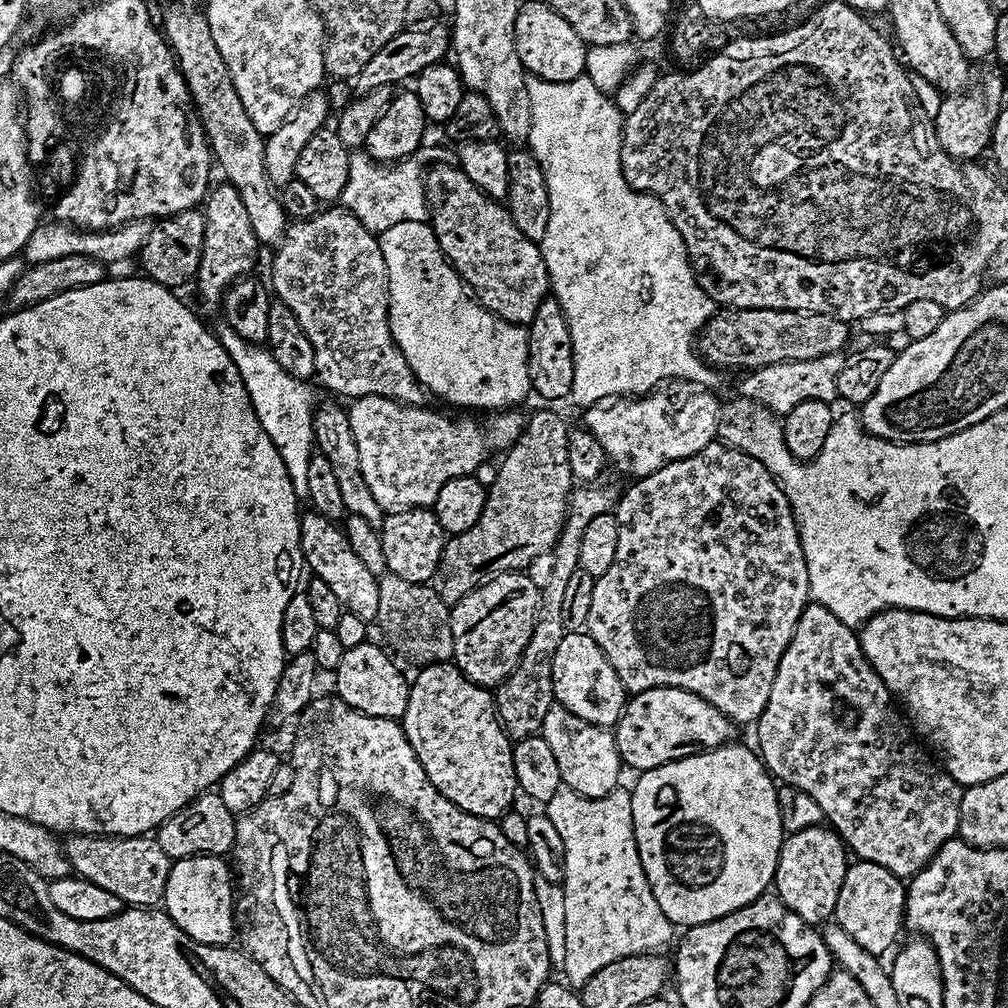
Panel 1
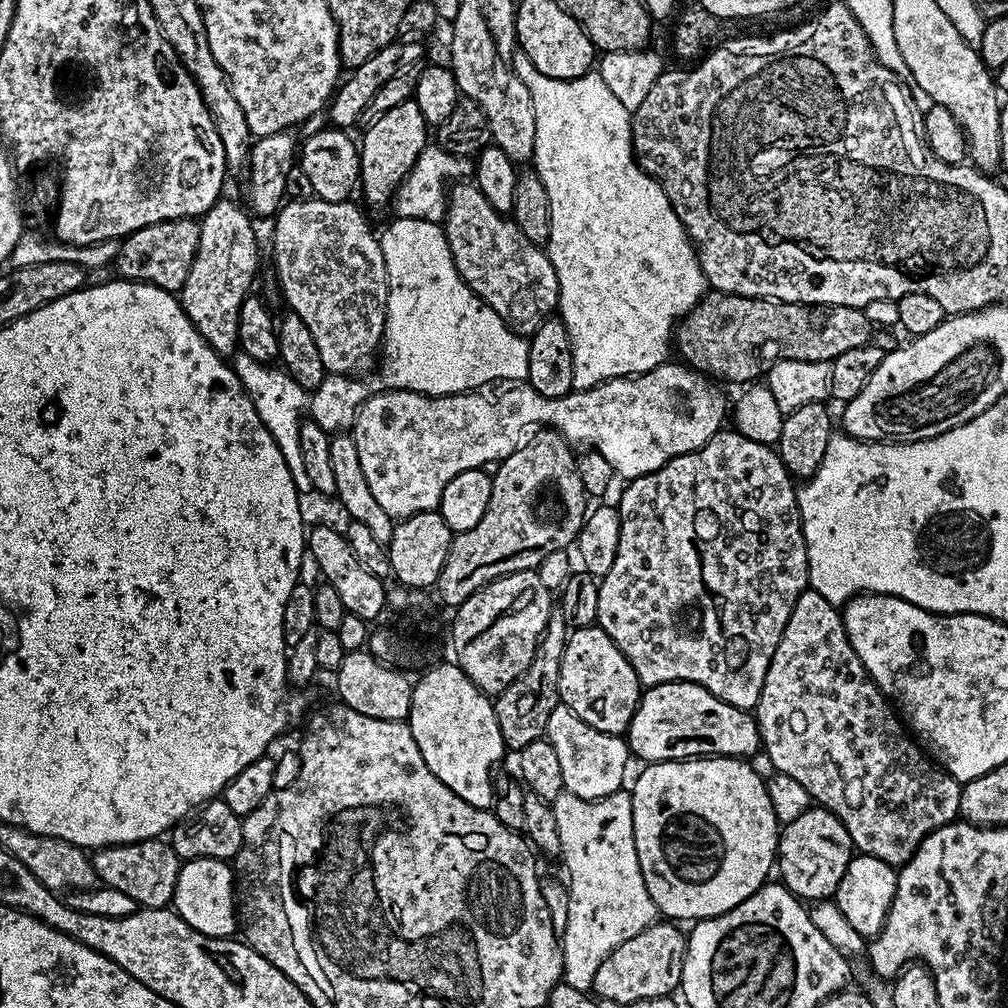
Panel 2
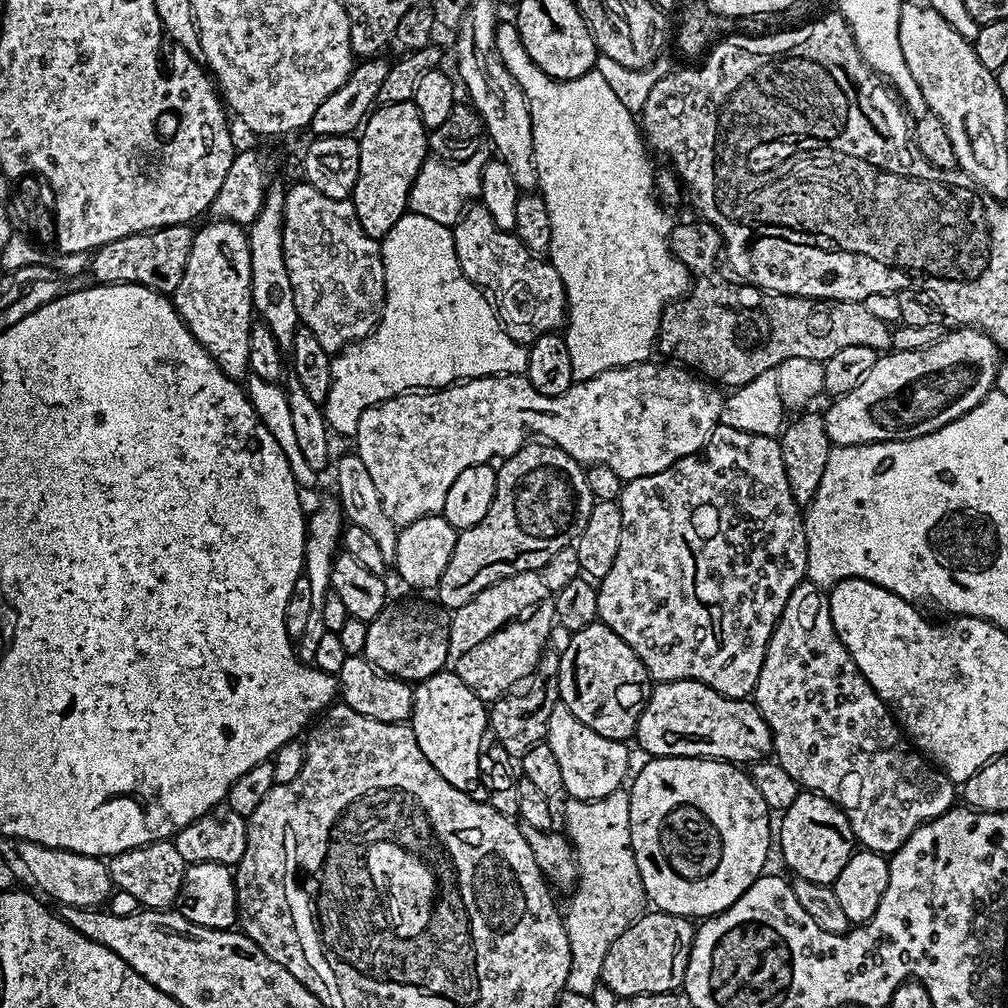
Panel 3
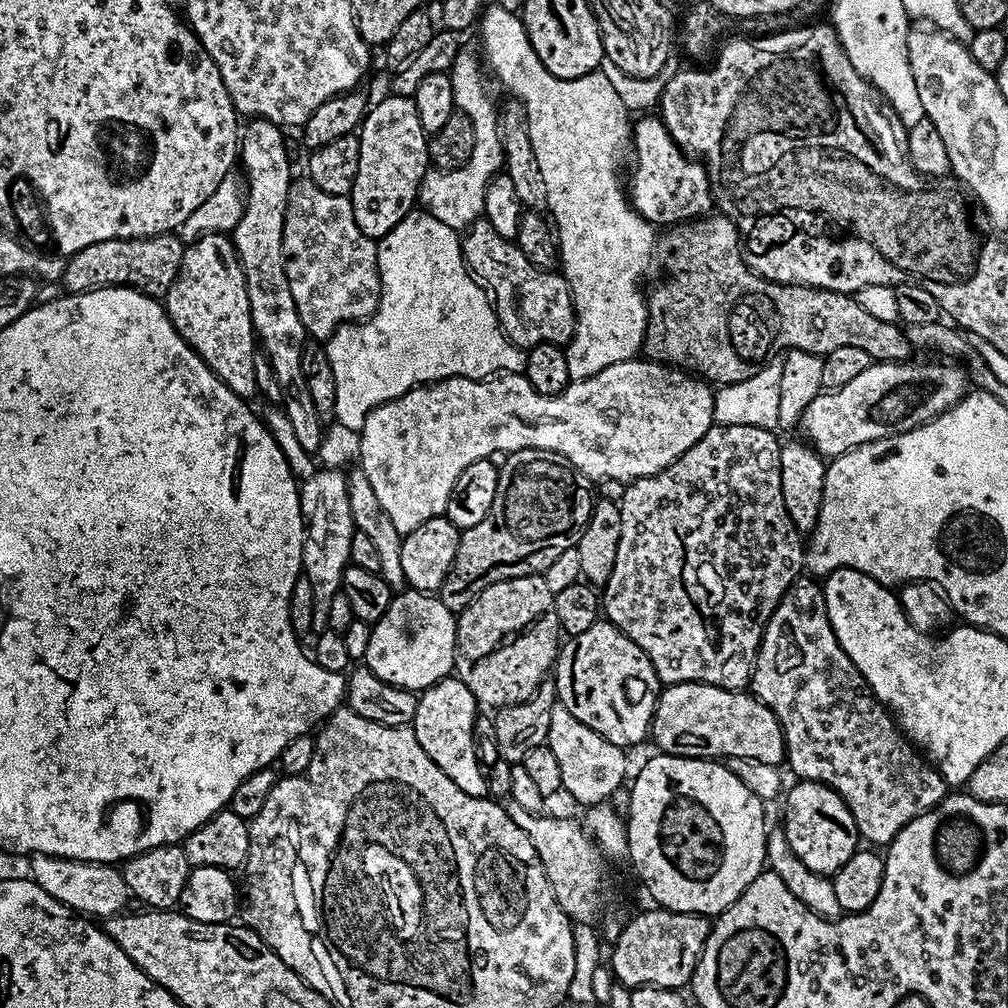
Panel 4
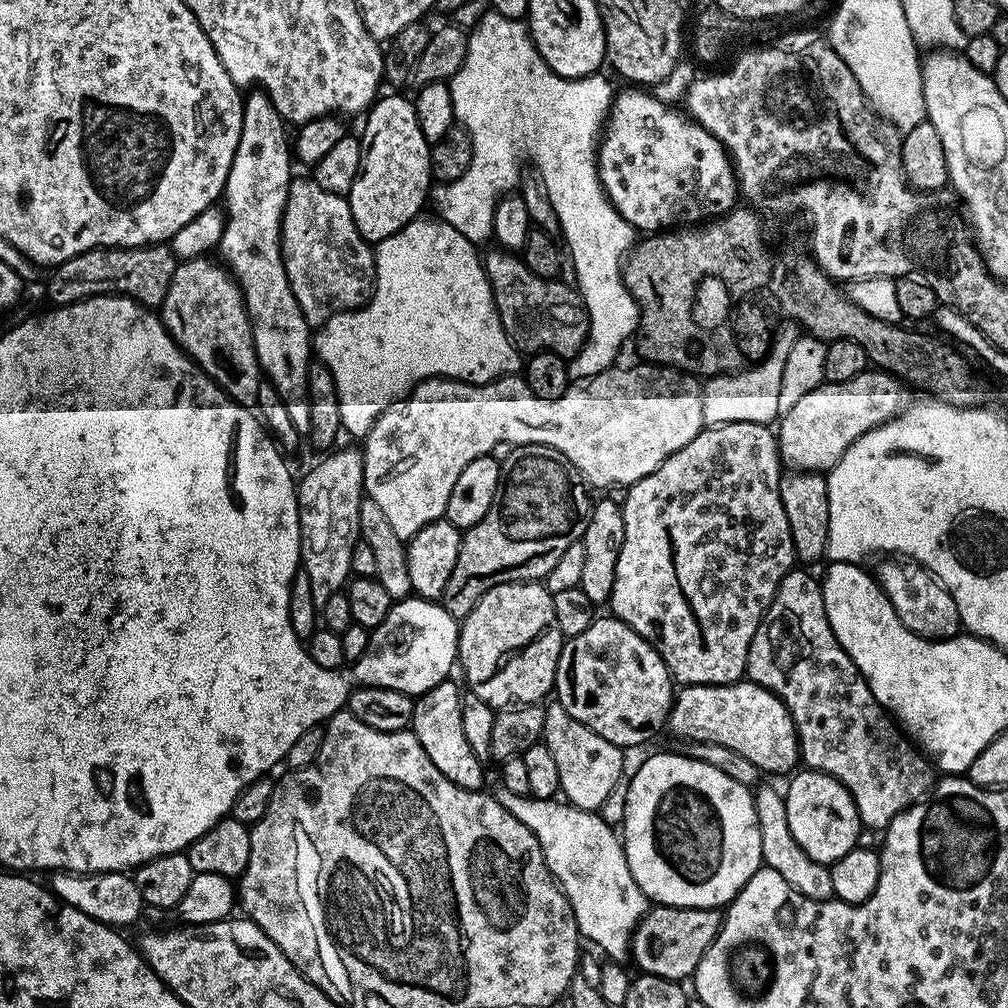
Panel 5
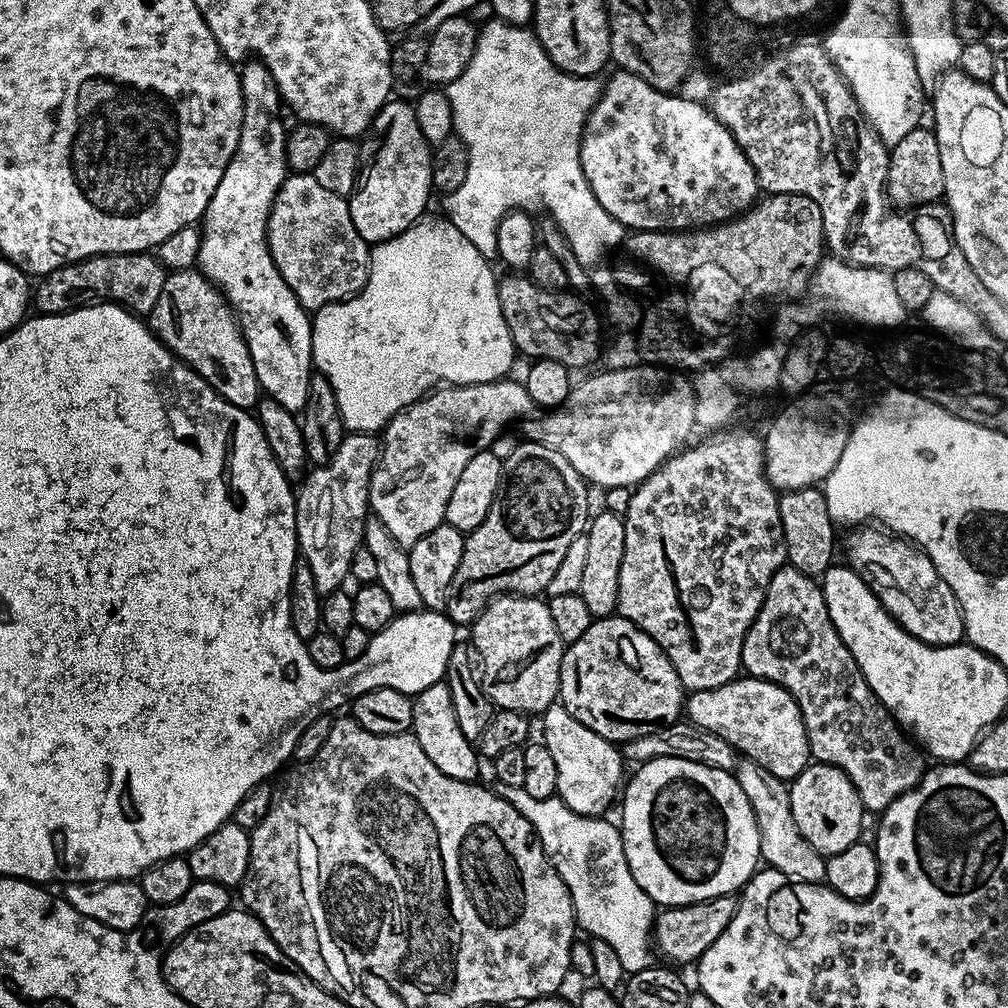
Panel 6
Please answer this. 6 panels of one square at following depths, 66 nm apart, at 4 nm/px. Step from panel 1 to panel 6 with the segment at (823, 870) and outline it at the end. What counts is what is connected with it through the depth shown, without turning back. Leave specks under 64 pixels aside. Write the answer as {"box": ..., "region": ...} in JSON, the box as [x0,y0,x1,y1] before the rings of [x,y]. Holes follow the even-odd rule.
{"box":[788,763,866,858],"region":[[[809,763],[791,781],[788,793],[790,810],[802,838],[806,838],[810,847],[821,856],[827,858],[838,854],[861,839],[860,827],[864,824],[866,809],[858,798],[858,790],[854,790],[850,778],[842,770],[829,764]]]}

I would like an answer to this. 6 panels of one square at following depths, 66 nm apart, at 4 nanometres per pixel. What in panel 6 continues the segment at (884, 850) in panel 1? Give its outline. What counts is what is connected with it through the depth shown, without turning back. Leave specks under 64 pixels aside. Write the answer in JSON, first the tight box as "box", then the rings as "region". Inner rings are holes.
{"box":[741,566,925,813],"region":[[[791,566],[782,567],[774,573],[765,588],[761,608],[742,642],[741,665],[749,677],[772,680],[793,696],[798,702],[806,726],[811,759],[815,763],[829,764],[845,772],[869,813],[883,812],[894,798],[910,790],[924,775],[925,757],[893,720],[883,702],[870,690],[850,650],[842,642],[838,630],[834,630],[830,614],[826,610],[824,589],[813,577],[802,574]]]}

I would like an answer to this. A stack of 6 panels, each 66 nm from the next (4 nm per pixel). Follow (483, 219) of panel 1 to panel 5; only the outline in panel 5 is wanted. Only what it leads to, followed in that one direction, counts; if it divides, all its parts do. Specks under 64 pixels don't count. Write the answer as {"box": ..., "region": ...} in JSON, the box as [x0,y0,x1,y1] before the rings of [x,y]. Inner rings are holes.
{"box":[483,250,588,358],"region":[[[495,250],[483,257],[484,273],[492,287],[492,297],[498,310],[498,318],[504,327],[504,333],[517,349],[524,354],[553,352],[565,358],[575,358],[588,340],[588,311],[584,299],[571,283],[563,284],[563,279],[547,280],[524,265],[523,259],[516,254],[505,254]]]}

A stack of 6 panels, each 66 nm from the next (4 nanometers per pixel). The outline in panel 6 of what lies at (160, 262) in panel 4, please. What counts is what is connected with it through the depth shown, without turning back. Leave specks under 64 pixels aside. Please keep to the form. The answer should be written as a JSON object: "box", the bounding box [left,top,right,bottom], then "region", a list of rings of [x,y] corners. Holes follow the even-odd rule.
{"box":[34,251,168,314],"region":[[[151,251],[146,252],[104,252],[100,256],[88,256],[85,260],[75,260],[73,264],[63,264],[60,268],[54,269],[50,274],[39,277],[34,284],[34,308],[37,313],[47,314],[50,312],[70,312],[74,308],[79,308],[83,305],[93,302],[111,302],[121,305],[128,309],[129,312],[135,312],[137,314],[146,314],[154,306],[154,302],[158,302],[158,294],[162,294],[162,282],[166,282],[168,272],[159,259]]]}

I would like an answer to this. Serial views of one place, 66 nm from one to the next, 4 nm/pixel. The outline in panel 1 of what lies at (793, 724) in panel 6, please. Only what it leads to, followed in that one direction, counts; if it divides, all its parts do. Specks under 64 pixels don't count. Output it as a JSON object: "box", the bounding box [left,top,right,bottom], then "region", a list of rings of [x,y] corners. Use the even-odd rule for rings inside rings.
{"box":[614,688,734,770],"region":[[[655,688],[635,693],[625,703],[624,712],[614,725],[620,759],[635,770],[657,768],[696,752],[722,748],[733,739],[732,731],[734,725],[722,710],[681,688]]]}

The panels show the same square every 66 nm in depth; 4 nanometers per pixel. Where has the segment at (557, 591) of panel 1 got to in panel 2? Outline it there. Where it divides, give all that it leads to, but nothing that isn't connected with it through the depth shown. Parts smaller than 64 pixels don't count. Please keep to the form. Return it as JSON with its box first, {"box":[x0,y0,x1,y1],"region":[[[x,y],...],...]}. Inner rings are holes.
{"box":[494,614,570,750],"region":[[[554,614],[548,620],[548,627],[540,638],[530,666],[510,686],[498,693],[494,700],[498,730],[508,750],[519,750],[530,746],[530,742],[541,739],[548,731],[550,714],[554,714],[560,703],[560,667],[564,657],[564,644],[570,635],[563,616]]]}

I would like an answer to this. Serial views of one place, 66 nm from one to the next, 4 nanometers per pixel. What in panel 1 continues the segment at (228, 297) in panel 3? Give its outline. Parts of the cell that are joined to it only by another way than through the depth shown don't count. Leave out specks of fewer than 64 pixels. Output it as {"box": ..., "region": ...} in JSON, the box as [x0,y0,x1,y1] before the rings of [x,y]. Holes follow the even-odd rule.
{"box":[194,182,262,305],"region":[[[220,182],[217,188],[215,185],[208,193],[202,211],[206,222],[206,238],[194,287],[200,291],[206,303],[219,305],[228,289],[237,280],[251,273],[248,271],[255,266],[256,255],[262,251],[262,245],[254,234],[254,226],[250,226],[250,214],[246,214],[246,205],[232,184]]]}

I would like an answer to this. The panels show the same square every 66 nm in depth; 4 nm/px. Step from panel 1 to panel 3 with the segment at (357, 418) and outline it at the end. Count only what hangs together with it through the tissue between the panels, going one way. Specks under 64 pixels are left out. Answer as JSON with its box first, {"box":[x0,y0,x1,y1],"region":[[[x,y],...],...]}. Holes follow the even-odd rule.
{"box":[354,362,709,526],"region":[[[645,362],[643,364],[631,364],[625,368],[611,368],[602,374],[598,374],[589,380],[581,380],[573,383],[570,390],[566,390],[566,394],[561,396],[543,396],[538,394],[538,390],[534,390],[534,386],[530,386],[527,375],[524,374],[505,374],[502,376],[478,376],[471,380],[457,382],[448,385],[447,388],[438,388],[435,390],[409,390],[403,396],[391,396],[388,400],[383,400],[381,404],[371,404],[370,407],[362,414],[362,418],[358,418],[358,426],[354,430],[356,436],[355,455],[362,458],[362,462],[366,462],[366,470],[370,474],[374,486],[378,490],[378,498],[382,498],[382,510],[386,510],[386,514],[390,514],[390,518],[397,524],[403,526],[414,522],[423,516],[435,516],[443,513],[444,503],[446,502],[446,490],[450,490],[450,486],[454,486],[454,478],[458,478],[458,474],[462,474],[462,470],[466,470],[475,464],[487,464],[493,458],[491,456],[500,456],[499,458],[507,458],[513,456],[519,448],[524,447],[529,439],[528,432],[533,432],[533,437],[539,438],[541,441],[555,444],[557,448],[561,448],[566,454],[570,454],[570,458],[574,458],[582,466],[591,466],[601,464],[602,466],[610,466],[610,470],[614,470],[614,474],[618,474],[621,481],[627,482],[636,480],[639,474],[630,474],[632,470],[644,470],[644,466],[648,462],[662,462],[668,460],[674,463],[675,458],[670,458],[670,450],[676,450],[676,446],[680,442],[684,442],[684,436],[692,436],[692,432],[696,432],[696,402],[692,400],[692,396],[698,392],[702,392],[709,381],[701,378],[699,375],[693,374],[689,369],[683,366],[677,366],[672,362],[660,362],[664,364],[652,364],[653,362]]]}

